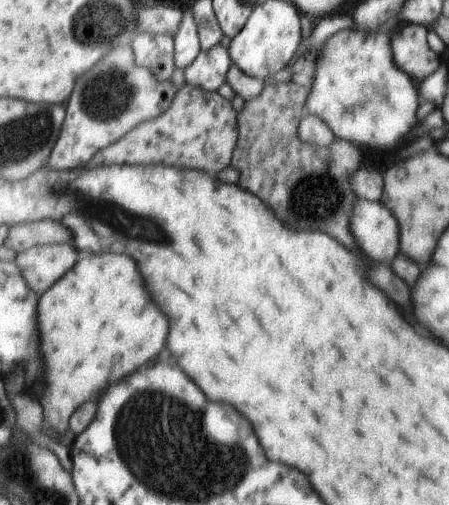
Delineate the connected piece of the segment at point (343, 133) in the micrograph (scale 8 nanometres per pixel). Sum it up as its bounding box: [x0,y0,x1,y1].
[304,29,419,156]

